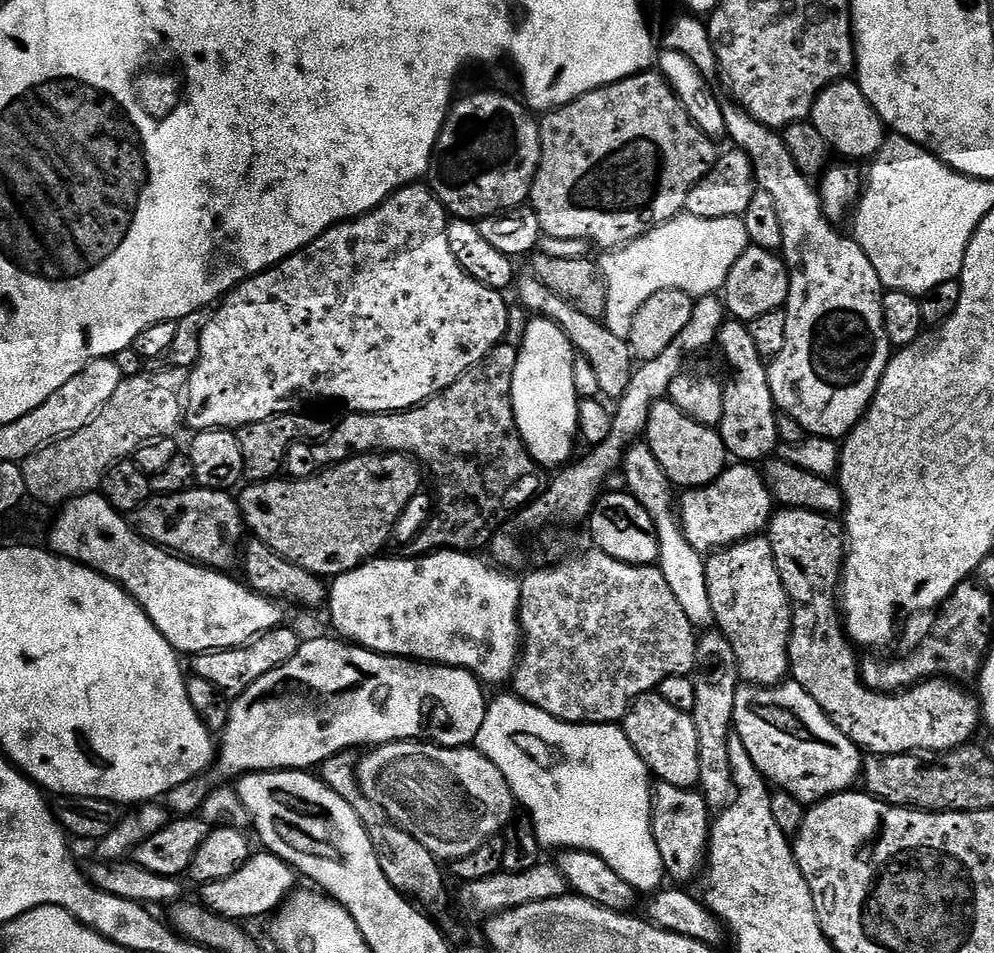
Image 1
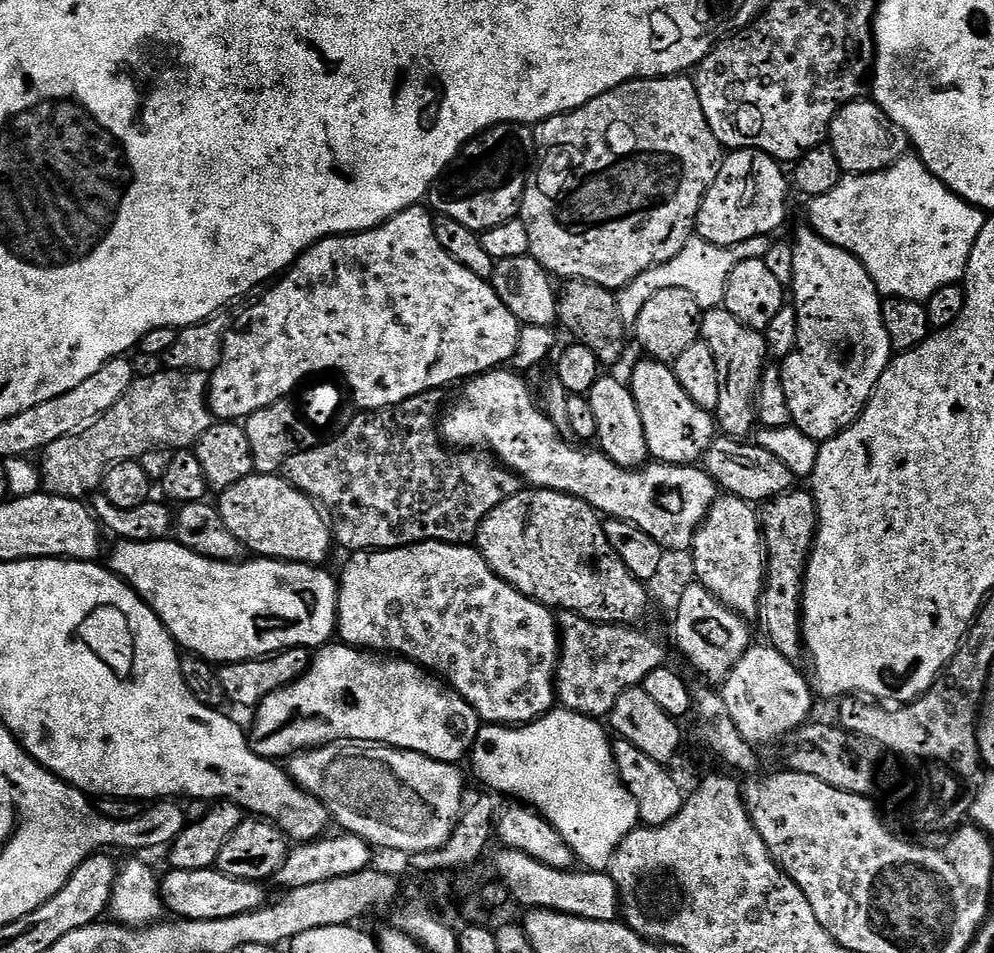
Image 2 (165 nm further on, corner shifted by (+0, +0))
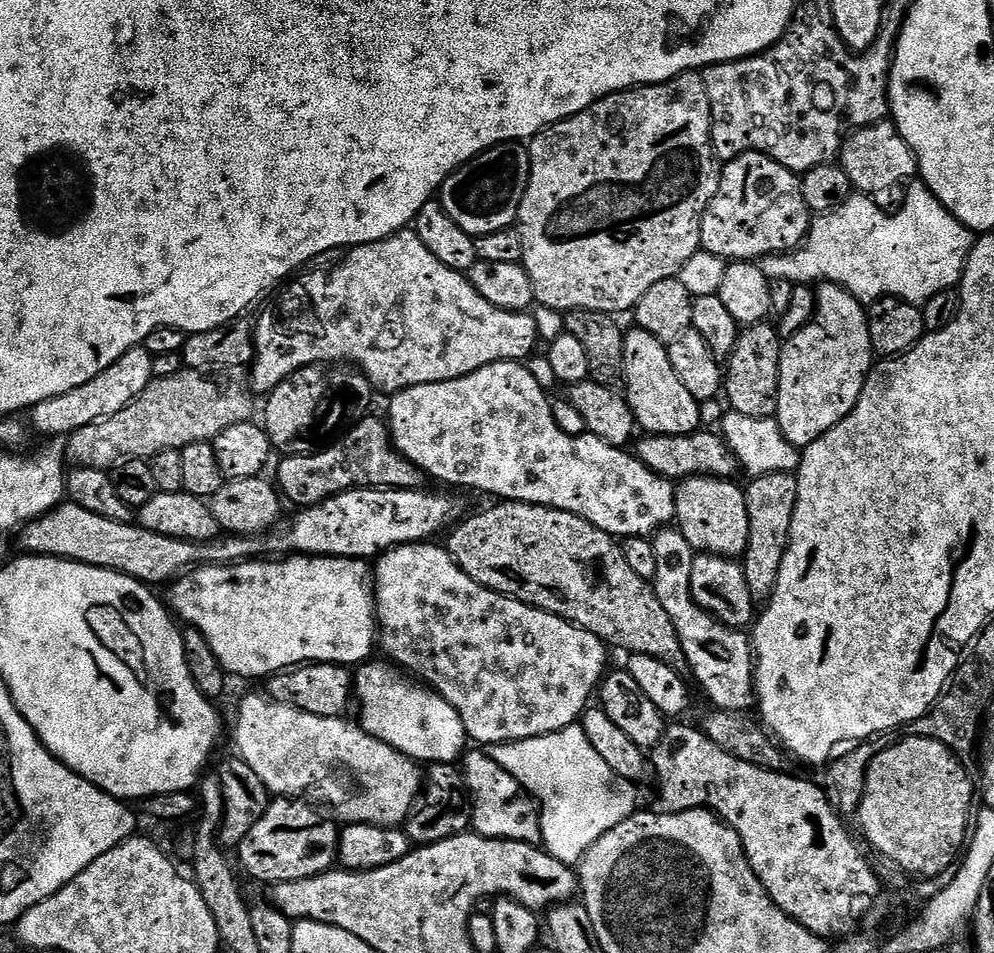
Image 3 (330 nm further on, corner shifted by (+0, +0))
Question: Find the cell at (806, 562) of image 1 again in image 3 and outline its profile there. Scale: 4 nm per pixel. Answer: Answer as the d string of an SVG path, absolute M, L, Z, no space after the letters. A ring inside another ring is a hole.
M796 472L768 473L753 476L744 488L746 514L750 518L750 538L742 557L746 586L750 586L753 601L764 602L772 595L782 558L788 549L788 531L792 525L794 506L798 498Z

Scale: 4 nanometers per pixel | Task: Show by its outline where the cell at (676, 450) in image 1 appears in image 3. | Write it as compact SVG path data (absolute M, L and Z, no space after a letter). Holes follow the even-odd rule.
M633 327L631 331L624 337L624 375L622 377L622 384L623 387L628 387L626 399L630 410L634 414L637 425L645 433L654 436L690 434L697 431L701 427L701 401L696 400L694 394L690 394L690 390L686 390L686 386L682 386L682 382L678 379L678 374L674 374L674 366L670 366L666 345L658 338L654 338L654 334L650 334L646 330Z

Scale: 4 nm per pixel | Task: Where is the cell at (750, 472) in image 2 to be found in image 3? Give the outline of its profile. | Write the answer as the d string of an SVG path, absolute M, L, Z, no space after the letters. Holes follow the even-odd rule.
M697 430L690 434L669 436L644 434L635 441L634 455L650 470L654 470L654 474L673 482L683 481L689 476L716 476L720 480L732 480L735 472L738 472L735 454L716 430Z

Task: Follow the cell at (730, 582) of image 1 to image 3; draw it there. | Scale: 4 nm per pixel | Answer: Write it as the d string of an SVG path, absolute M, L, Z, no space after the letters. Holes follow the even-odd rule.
M689 476L676 484L676 519L682 538L690 542L693 553L709 552L711 556L743 557L750 538L750 518L746 514L744 488L732 480L720 480L716 476Z

